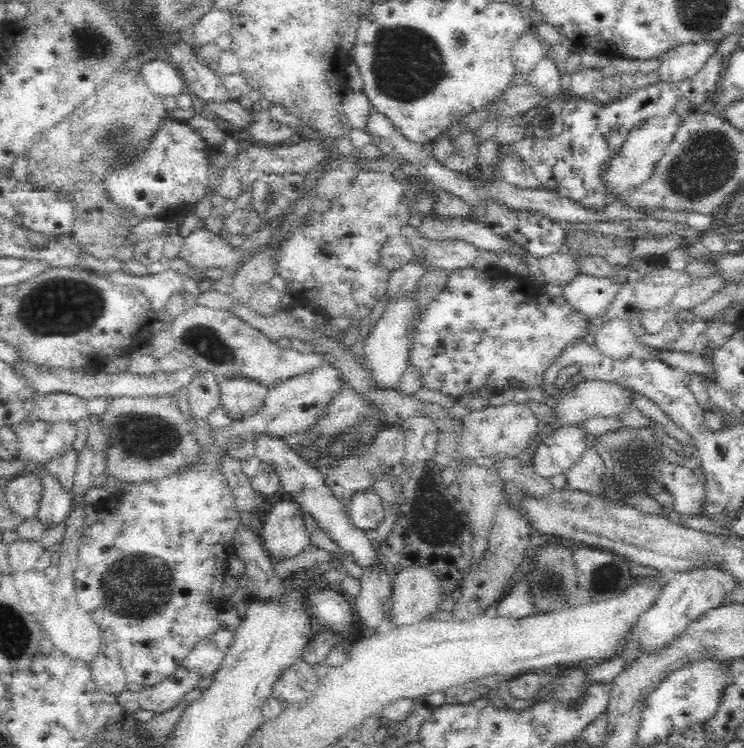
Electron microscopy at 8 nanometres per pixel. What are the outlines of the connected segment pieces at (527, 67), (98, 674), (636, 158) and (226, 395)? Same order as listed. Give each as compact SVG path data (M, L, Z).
M534 24L529 26L527 32L514 42L511 49L511 57L519 78L524 78L536 64L551 55L551 52L546 43L540 40Z
M98 654L89 667L92 680L102 692L119 695L124 690L131 689L125 670L118 664L118 661L114 661L104 654Z
M680 104L667 116L656 116L640 121L629 133L620 149L620 152L611 158L609 165L605 168L603 179L605 180L609 196L612 192L626 192L632 186L638 186L642 182L646 182L652 176L652 168L654 162L658 160L664 150L668 148L670 142L674 138L678 127L688 118L694 109L688 104Z
M247 376L221 378L218 380L218 387L220 387L221 406L227 408L228 414L233 419L244 418L258 412L262 408L268 390L268 387Z

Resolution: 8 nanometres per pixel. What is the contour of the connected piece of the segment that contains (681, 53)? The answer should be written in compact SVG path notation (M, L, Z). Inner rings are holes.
M709 42L702 44L684 44L676 47L662 55L657 78L653 77L653 71L646 72L646 80L664 82L682 82L684 79L692 78L700 72L709 60L710 56L719 50Z

